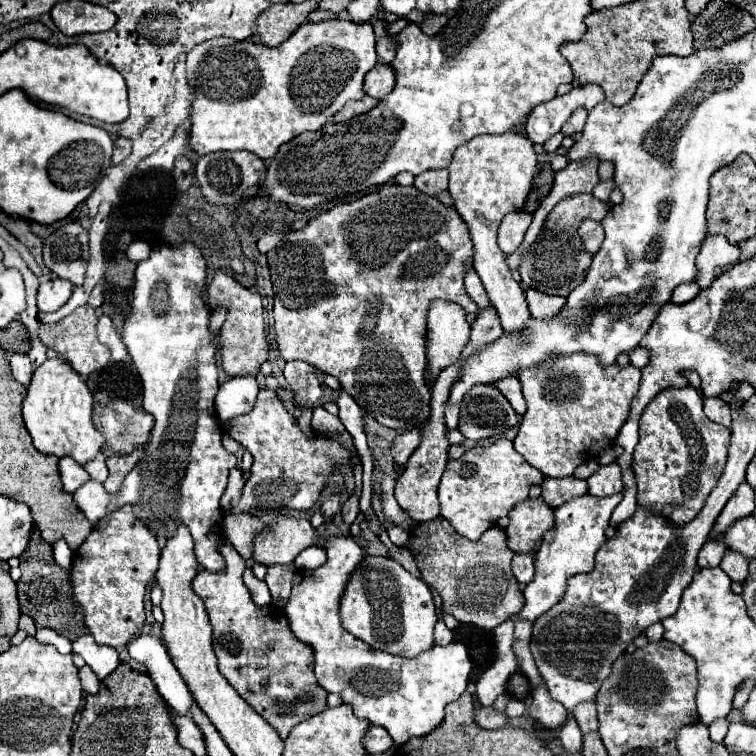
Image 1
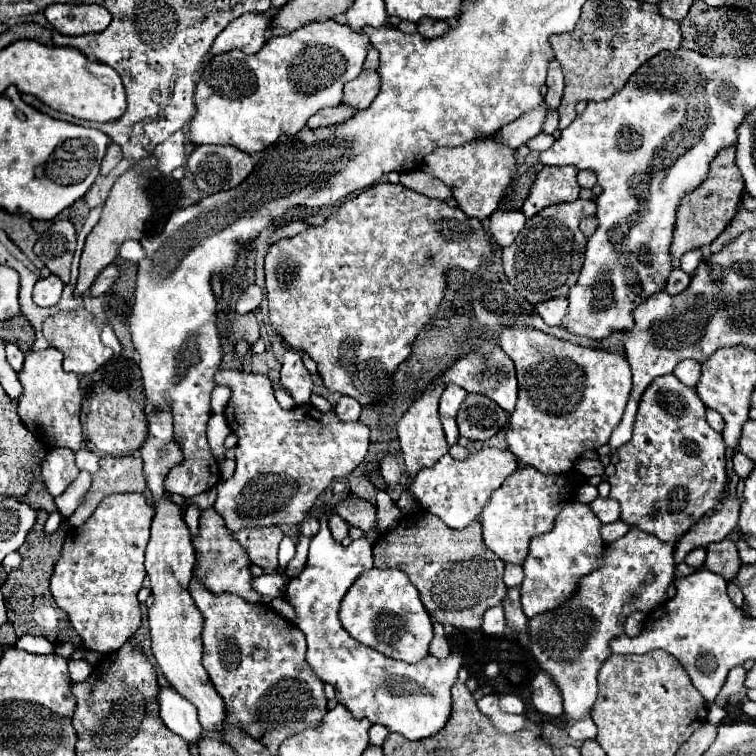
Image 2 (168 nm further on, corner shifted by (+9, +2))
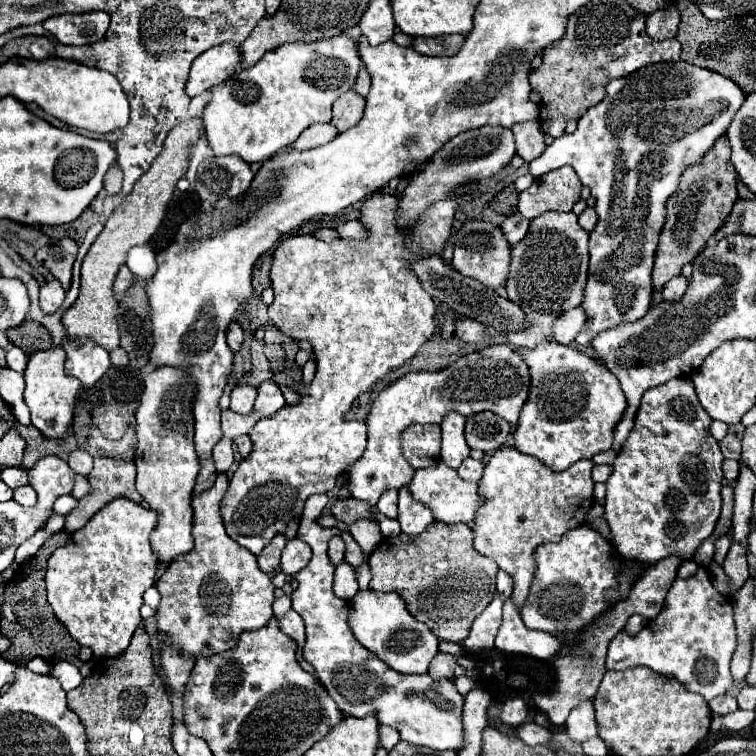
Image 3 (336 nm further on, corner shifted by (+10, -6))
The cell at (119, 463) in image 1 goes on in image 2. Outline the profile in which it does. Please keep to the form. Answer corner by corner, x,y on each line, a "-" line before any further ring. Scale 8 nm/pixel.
103,456
99,470
91,474
93,482
87,496
67,522
73,528
79,528
95,512
95,508
105,496
119,492
145,492
147,486
141,466
143,460
139,456

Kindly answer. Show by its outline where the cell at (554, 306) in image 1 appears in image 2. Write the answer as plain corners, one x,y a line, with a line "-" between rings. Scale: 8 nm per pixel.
565,298
547,300
543,304
537,304
535,312
539,312
539,316
545,320
547,326
561,326
567,314
567,300

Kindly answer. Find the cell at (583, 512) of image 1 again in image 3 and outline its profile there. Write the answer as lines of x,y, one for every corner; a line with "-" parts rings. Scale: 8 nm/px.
588,524
572,528
556,544
540,544
534,552
534,560
534,580
520,614
528,628
548,634
582,628
592,622
606,608
604,590
618,584
616,572
622,564
614,544
604,540
600,532

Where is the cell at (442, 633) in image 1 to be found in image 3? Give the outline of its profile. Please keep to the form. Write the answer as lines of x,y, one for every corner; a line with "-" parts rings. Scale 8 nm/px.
438,652
434,656
434,660
430,662
430,670
428,674
434,678
434,680
444,680
444,678
454,678
454,668
456,668
456,660
452,654
446,654
446,652

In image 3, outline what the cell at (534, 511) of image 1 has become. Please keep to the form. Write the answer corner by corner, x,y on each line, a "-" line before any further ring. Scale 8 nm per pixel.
508,446
498,448
488,460
484,468
484,476
480,478
480,494
484,496
484,502
474,520
474,548
480,554
492,558
500,570
506,570
506,574
512,576
514,592
510,600
514,600
514,606
518,610
524,606
534,576
534,548
542,542
560,540
566,530
572,530
586,520
586,514
594,502
592,498
594,482
590,476
592,466
594,466
592,460
578,460
564,472
552,472
550,468
542,466
540,460
526,456
516,448
508,448

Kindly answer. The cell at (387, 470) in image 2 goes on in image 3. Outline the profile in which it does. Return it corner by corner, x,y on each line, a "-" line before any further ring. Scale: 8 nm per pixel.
390,488
390,490
386,490
382,496
380,496
380,500
378,500
378,510
382,512
382,514
386,514
388,518
396,518
396,504
398,504
398,490
396,488

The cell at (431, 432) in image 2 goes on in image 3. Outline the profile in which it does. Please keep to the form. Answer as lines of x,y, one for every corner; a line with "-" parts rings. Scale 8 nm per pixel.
412,424
402,432
402,452
412,468
426,468
440,462
440,426

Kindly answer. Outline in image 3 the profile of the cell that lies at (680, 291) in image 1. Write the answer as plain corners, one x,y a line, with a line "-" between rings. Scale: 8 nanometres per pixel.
680,274
680,276
674,276
674,278
662,288
660,296
662,296
662,300
674,302
674,300
680,300
680,298
682,298
682,294
686,292
686,288
688,288
688,280

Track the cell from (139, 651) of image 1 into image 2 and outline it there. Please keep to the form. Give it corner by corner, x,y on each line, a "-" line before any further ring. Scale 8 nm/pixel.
161,688
159,692
159,706
161,706
161,720
165,726
195,746
203,738
203,728
197,720
197,710
179,696
173,688

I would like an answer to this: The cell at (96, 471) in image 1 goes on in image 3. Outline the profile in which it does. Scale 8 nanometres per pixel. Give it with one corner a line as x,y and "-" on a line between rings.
74,450
68,458
68,464
76,474
82,474
82,476
88,476
92,472
92,456
88,452

